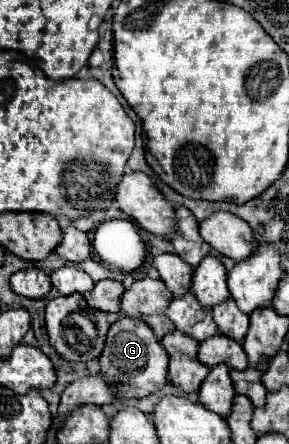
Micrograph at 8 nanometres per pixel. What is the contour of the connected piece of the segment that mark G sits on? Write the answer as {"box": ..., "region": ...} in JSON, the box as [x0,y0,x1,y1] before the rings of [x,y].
{"box":[100,314,168,398],"region":[[[120,314],[120,320],[110,326],[106,346],[100,354],[100,374],[104,374],[104,380],[112,386],[134,386],[132,398],[146,398],[158,390],[164,388],[166,370],[168,370],[168,356],[162,344],[156,340],[150,326],[142,320],[132,320],[124,314]]]}

